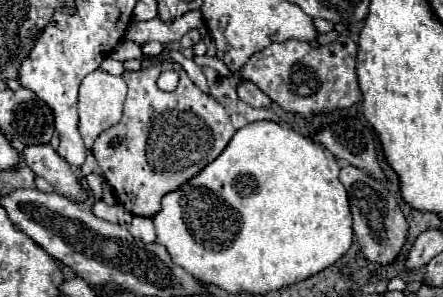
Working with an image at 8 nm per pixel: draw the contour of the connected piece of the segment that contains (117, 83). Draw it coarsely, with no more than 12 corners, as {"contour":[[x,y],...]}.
{"contour":[[94,70],[78,94],[78,130],[96,136],[122,118],[126,84]]}

